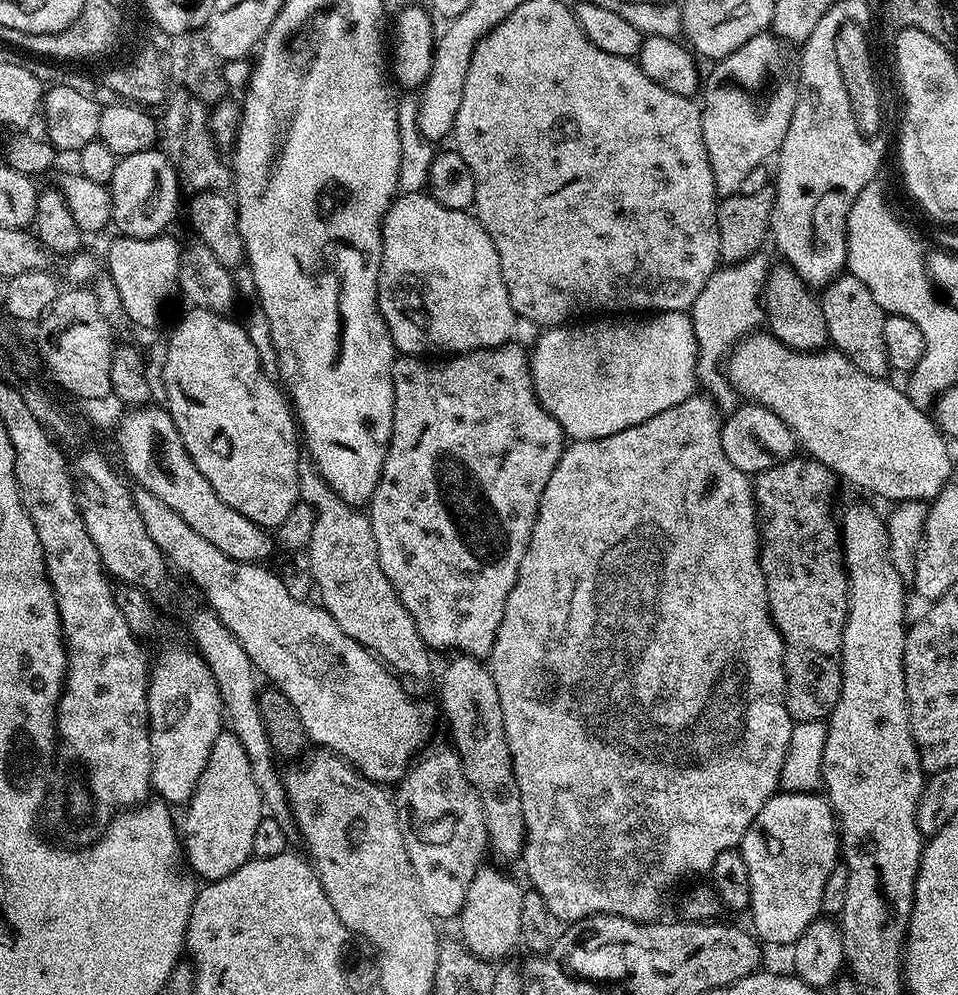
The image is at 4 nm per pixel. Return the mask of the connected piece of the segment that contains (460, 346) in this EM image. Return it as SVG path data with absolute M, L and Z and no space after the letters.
M423 191L397 195L384 215L382 226L382 258L378 270L378 286L376 287L376 301L380 307L382 318L388 327L392 345L397 353L405 356L427 357L429 354L459 354L474 352L478 348L497 348L499 344L509 343L513 339L512 331L518 325L516 311L510 306L510 294L506 294L506 282L502 282L502 266L498 262L498 250L494 250L494 242L490 234L476 219L471 211L450 210L439 204L431 194Z

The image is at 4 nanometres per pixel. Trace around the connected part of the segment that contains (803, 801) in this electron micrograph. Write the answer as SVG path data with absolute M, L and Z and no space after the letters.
M777 791L766 806L758 810L758 818L754 818L738 847L742 858L746 858L746 870L750 870L750 917L755 935L765 945L791 946L802 930L821 915L820 903L826 890L826 878L830 878L830 870L834 870L842 856L838 817L832 811L832 805L816 792Z

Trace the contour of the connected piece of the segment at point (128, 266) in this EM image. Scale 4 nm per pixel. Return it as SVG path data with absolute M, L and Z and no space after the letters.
M171 235L155 236L149 240L120 236L108 248L108 272L112 275L114 295L122 298L126 314L133 325L152 328L164 312L164 303L180 283L181 245L171 240Z

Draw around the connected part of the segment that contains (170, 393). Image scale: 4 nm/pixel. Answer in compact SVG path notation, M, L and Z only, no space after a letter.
M189 307L187 311L188 313L177 322L172 337L166 341L165 405L169 414L172 415L174 426L178 426L178 434L182 438L190 458L194 458L194 466L198 466L198 470L202 470L202 478L206 478L206 482L210 482L210 486L214 486L218 498L222 498L222 502L226 502L226 506L238 510L238 514L242 514L250 522L259 524L261 528L265 530L279 529L280 524L286 522L286 518L292 513L294 506L300 500L298 462L302 455L302 444L298 439L298 421L290 407L290 401L282 391L281 385L270 379L262 370L258 350L254 350L254 342L250 342L248 329L243 323L235 324L234 321L228 320L232 318L227 315L202 310L201 308Z

